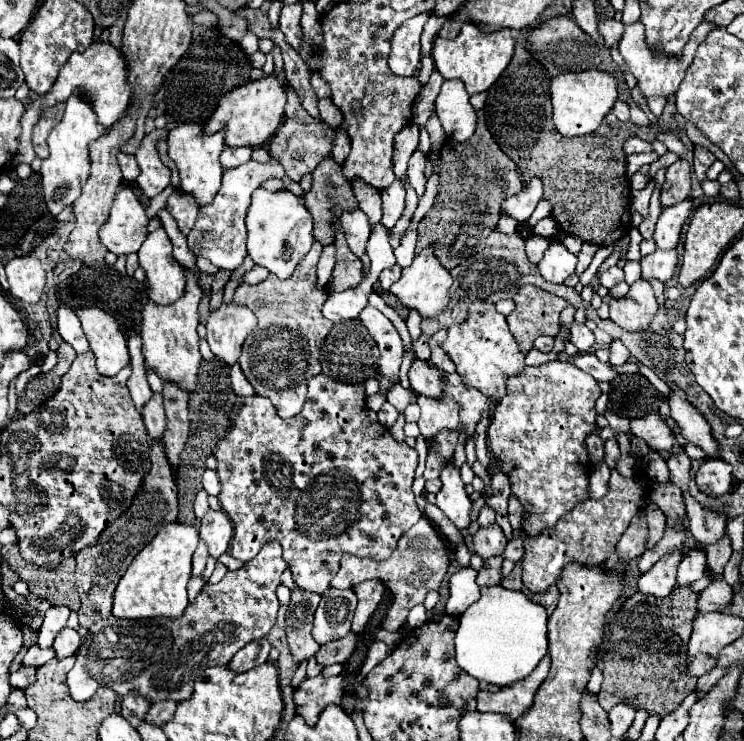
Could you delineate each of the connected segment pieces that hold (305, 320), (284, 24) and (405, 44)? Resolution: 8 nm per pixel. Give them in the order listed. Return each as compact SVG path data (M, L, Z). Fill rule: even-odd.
M314 242L288 280L268 276L256 286L240 284L232 298L234 304L248 306L258 318L258 326L242 344L238 364L254 386L254 392L272 400L282 420L300 414L306 402L306 384L312 376L320 374L320 348L334 326L322 316L322 306L328 298L328 292L316 286L316 262L320 252L322 244Z
M290 4L282 8L280 14L280 28L286 36L286 42L292 44L292 48L300 48L300 40L302 40L302 28L300 28L300 14L302 14L302 4Z
M418 14L406 22L402 22L390 44L390 56L388 56L388 66L392 74L396 76L414 76L418 64L420 64L420 34L424 24L428 22L430 14Z

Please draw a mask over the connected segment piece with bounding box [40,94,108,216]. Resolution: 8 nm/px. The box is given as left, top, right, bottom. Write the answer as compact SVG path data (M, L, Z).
M72 94L70 100L66 102L66 112L62 120L52 128L48 134L48 150L50 156L42 162L42 192L46 206L50 214L60 214L66 206L70 206L78 198L78 190L84 186L84 182L90 176L90 158L88 158L88 142L100 138L106 134L108 128L96 122L92 104L86 102L80 94Z

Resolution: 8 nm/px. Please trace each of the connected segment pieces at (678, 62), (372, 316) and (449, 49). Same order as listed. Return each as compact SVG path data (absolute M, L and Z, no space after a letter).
M636 20L636 22L628 24L628 26L624 26L624 36L622 36L620 44L618 44L618 50L620 50L620 54L624 56L624 60L626 60L628 68L630 68L630 72L632 72L634 78L638 80L638 88L640 88L640 90L644 92L644 96L648 98L648 106L650 106L650 110L652 110L654 116L660 116L660 114L662 114L662 110L664 110L664 106L666 106L666 98L664 98L664 96L666 96L666 94L674 94L674 92L678 90L678 84L682 82L682 78L684 78L684 74L686 74L686 68L690 66L690 62L692 62L692 58L694 58L694 54L696 54L698 44L704 42L704 38L708 36L708 32L714 30L714 28L716 28L714 24L702 22L702 24L698 26L698 30L692 32L688 44L686 44L684 50L682 50L682 56L668 56L668 54L654 52L652 48L648 48L646 36L644 36L644 24L642 24L640 20Z
M366 306L360 314L358 320L364 324L364 328L372 334L378 350L380 350L380 360L378 360L378 374L388 378L390 382L400 382L398 370L402 364L402 354L404 346L402 340L392 326L392 322L376 308Z
M464 24L460 34L454 40L444 40L436 38L434 48L432 48L432 58L436 64L436 70L442 74L444 80L458 78L464 82L466 92L480 94L486 92L506 70L510 64L510 58L514 54L514 34L508 28L502 28L494 34L482 34L478 26L474 24Z

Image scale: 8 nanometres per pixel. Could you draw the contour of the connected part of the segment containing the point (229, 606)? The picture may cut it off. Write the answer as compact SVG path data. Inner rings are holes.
M270 540L258 556L246 562L240 570L226 572L218 584L204 584L200 596L188 604L180 618L122 620L110 616L94 624L76 652L74 668L68 672L68 686L74 700L84 700L84 670L102 686L118 692L118 696L138 694L152 704L160 700L188 700L194 692L196 678L206 668L226 666L240 648L250 640L264 638L274 626L280 606L276 588L280 584L280 574L286 568L280 544Z

